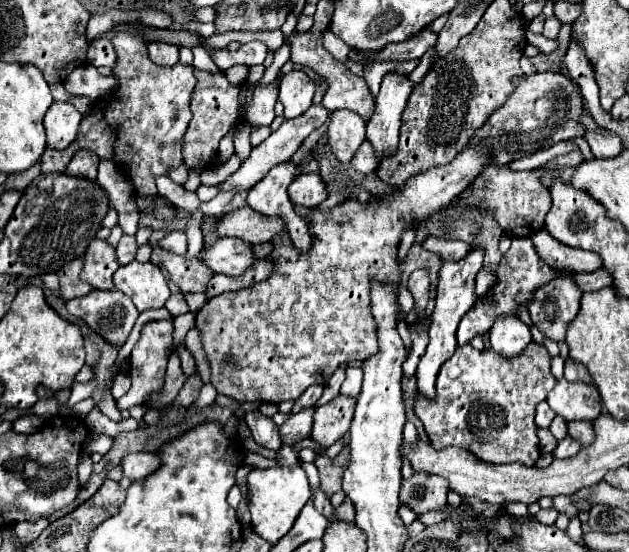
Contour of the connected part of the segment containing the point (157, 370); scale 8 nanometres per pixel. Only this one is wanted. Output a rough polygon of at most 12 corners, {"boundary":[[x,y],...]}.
{"boundary":[[172,319],[142,327],[132,349],[132,387],[118,409],[142,405],[164,385]]}

